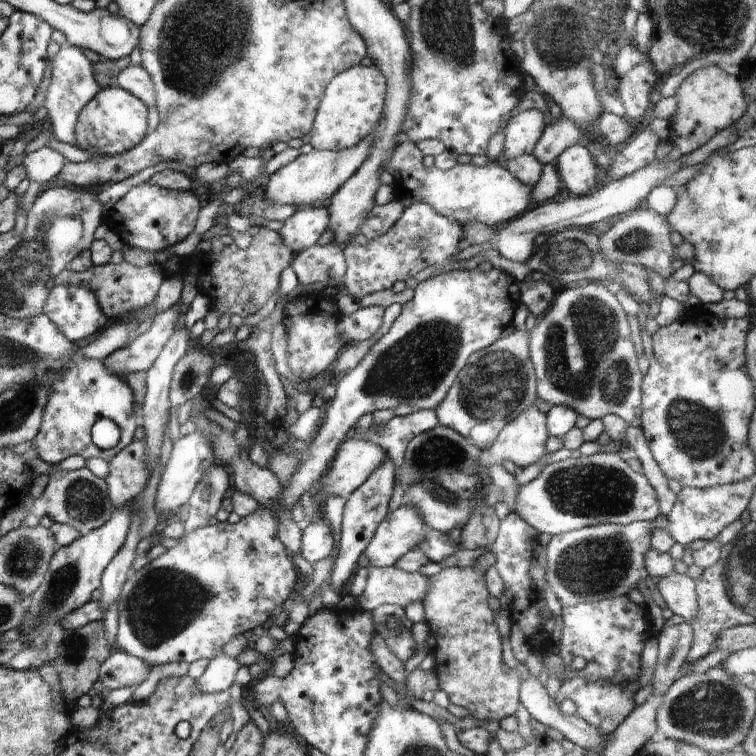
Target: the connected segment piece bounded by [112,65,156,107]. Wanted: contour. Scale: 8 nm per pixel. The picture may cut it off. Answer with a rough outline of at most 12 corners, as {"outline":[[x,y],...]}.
{"outline":[[141,66],[118,72],[118,86],[142,103],[156,107],[156,90]]}

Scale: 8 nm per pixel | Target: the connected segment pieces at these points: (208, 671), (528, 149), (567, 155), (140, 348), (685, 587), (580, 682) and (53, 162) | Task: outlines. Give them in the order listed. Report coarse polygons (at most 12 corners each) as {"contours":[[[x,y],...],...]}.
{"contours":[[[236,657],[211,659],[196,688],[204,694],[229,690],[241,664]],[[540,110],[516,114],[502,157],[532,155],[546,128]],[[583,145],[556,161],[561,180],[576,196],[593,194],[593,154]],[[180,304],[102,364],[120,378],[152,368],[180,316]],[[662,577],[665,607],[690,626],[698,612],[696,580]],[[572,678],[552,700],[572,700],[602,734],[635,708],[638,681]],[[44,147],[29,153],[24,168],[41,186],[62,171],[67,159]]]}

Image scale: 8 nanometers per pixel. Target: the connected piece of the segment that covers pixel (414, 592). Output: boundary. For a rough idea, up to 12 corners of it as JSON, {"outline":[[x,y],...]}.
{"outline":[[369,565],[363,609],[404,609],[428,594],[428,577]]}

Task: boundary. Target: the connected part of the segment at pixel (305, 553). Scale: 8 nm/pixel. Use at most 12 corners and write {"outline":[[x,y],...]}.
{"outline":[[318,516],[303,530],[307,564],[335,548],[331,526]]}

